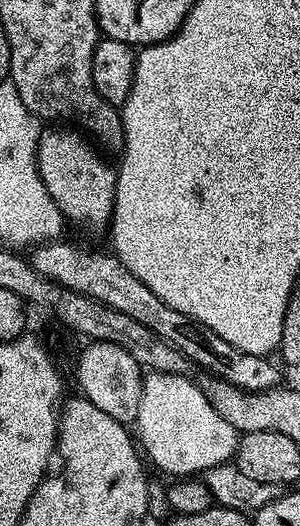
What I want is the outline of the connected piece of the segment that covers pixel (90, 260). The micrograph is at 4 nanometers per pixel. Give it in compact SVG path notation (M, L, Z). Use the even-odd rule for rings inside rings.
M45 243L34 249L31 264L43 277L88 299L94 299L105 307L127 313L127 317L139 321L139 325L147 325L151 333L186 355L194 368L202 367L202 372L214 375L216 379L227 381L244 391L266 391L282 382L282 368L276 362L273 364L272 358L235 349L235 345L223 341L223 337L219 337L219 333L212 331L207 324L200 323L192 315L185 315L181 308L171 306L164 299L155 297L149 286L139 281L139 277L135 277L135 273L127 269L123 261L105 251L84 251L73 243Z

